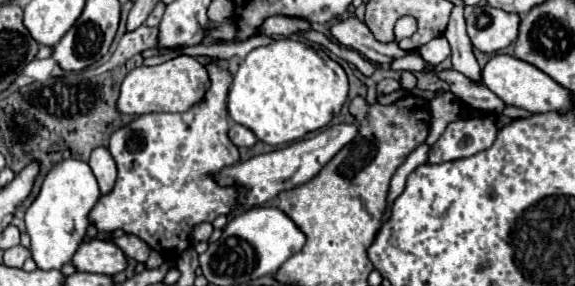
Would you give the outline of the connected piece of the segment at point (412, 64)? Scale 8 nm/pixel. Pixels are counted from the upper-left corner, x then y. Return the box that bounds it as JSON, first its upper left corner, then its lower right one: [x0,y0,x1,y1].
[391,54,435,72]

